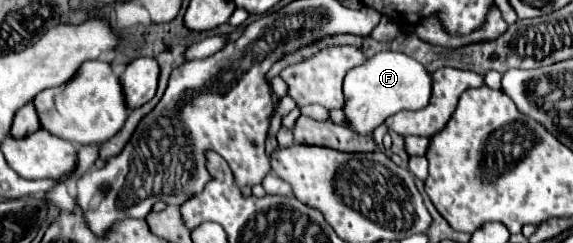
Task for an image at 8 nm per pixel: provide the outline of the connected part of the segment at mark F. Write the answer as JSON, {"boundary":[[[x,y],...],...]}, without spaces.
{"boundary":[[[377,53],[369,57],[363,65],[351,69],[343,81],[345,95],[345,125],[357,135],[371,135],[389,115],[409,109],[417,111],[427,107],[431,95],[431,75],[427,69],[405,53]]]}

